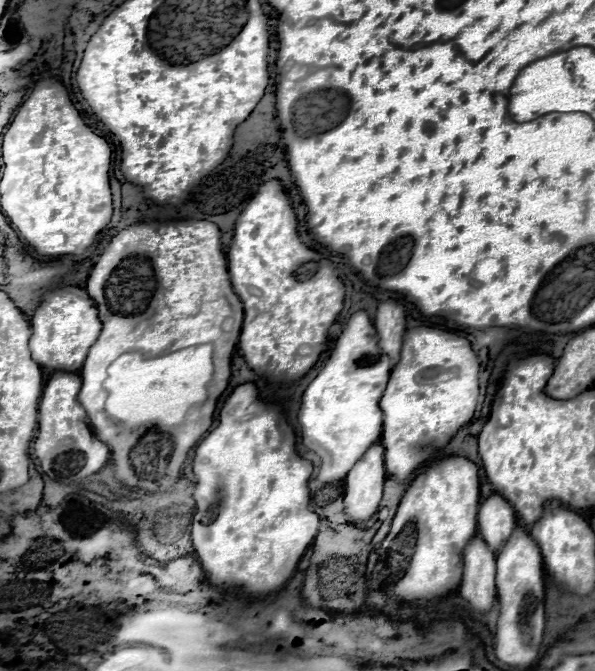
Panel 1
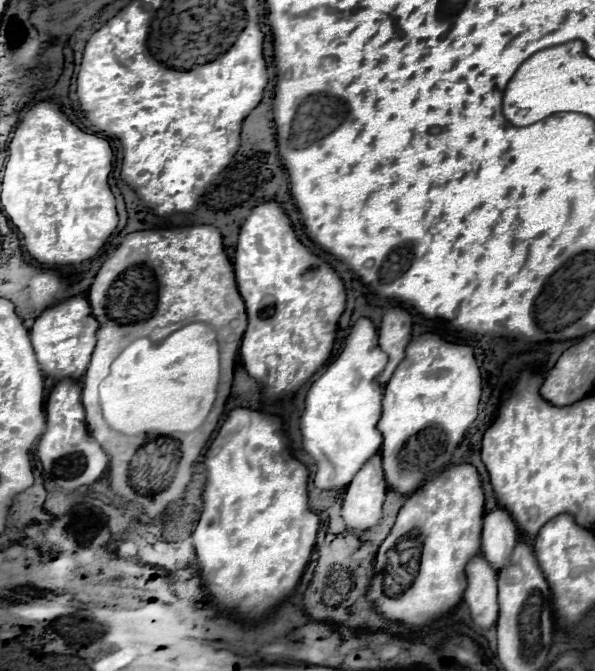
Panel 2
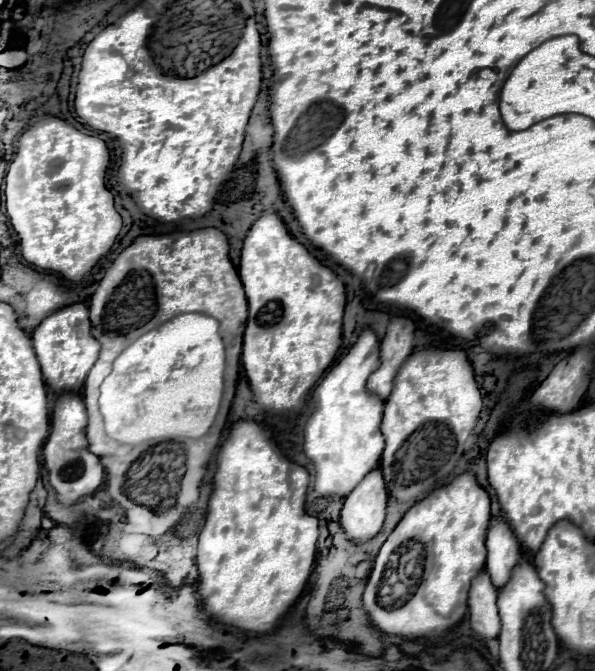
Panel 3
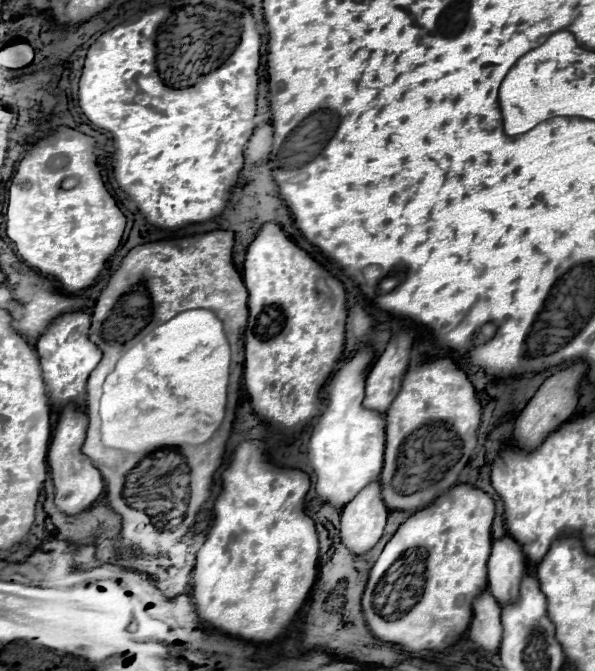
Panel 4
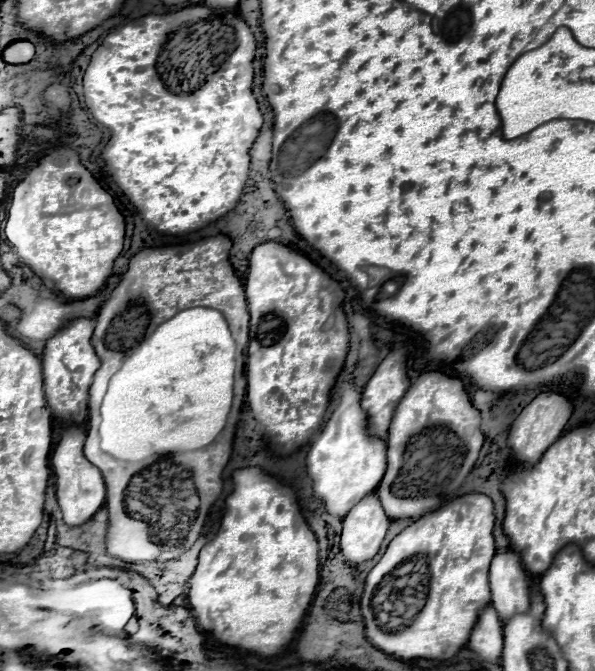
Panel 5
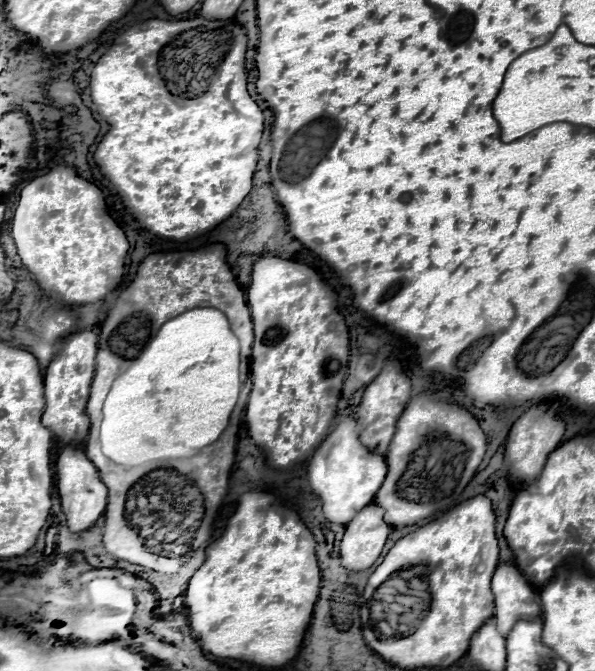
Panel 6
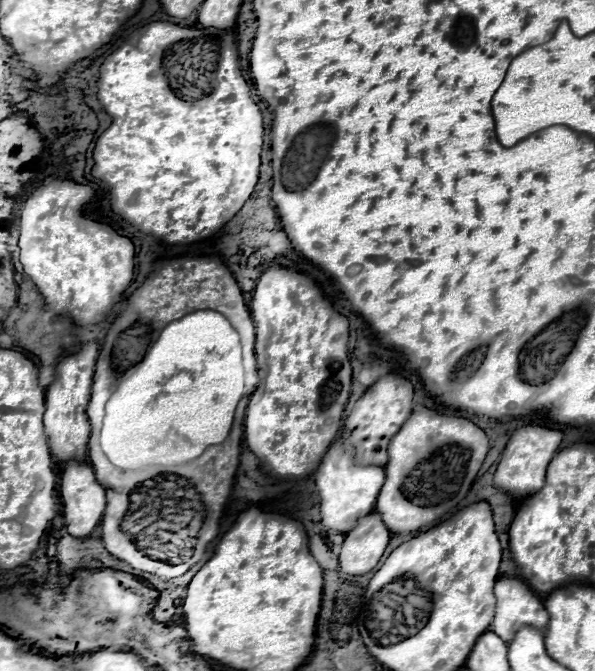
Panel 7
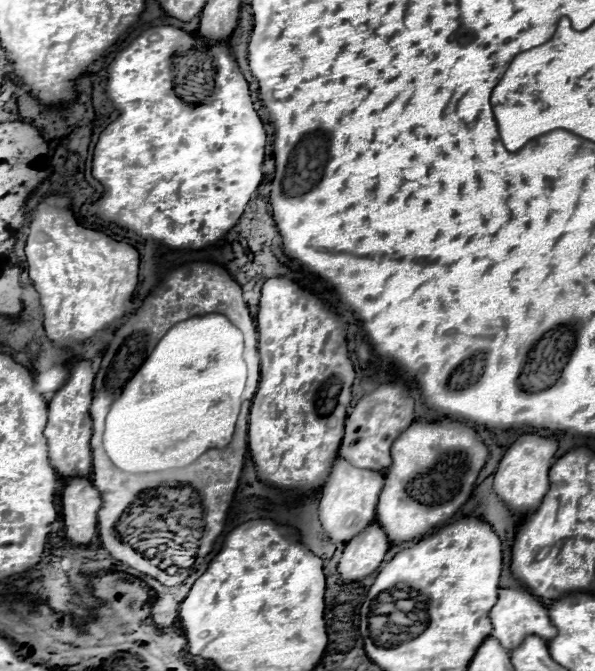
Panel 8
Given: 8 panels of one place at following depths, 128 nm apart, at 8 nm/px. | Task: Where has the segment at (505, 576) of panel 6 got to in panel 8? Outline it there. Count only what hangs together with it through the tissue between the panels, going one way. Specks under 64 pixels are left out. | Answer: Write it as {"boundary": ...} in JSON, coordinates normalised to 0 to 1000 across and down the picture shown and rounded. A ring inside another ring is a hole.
{"boundary":[[[840,876],[837,897],[824,912],[824,924],[827,924],[827,933],[830,933],[827,948],[837,951],[837,957],[850,969],[864,969],[891,945],[901,945],[914,954],[924,954],[924,951],[934,948],[934,936],[928,933],[924,921],[921,921],[921,906],[881,876]]]}

